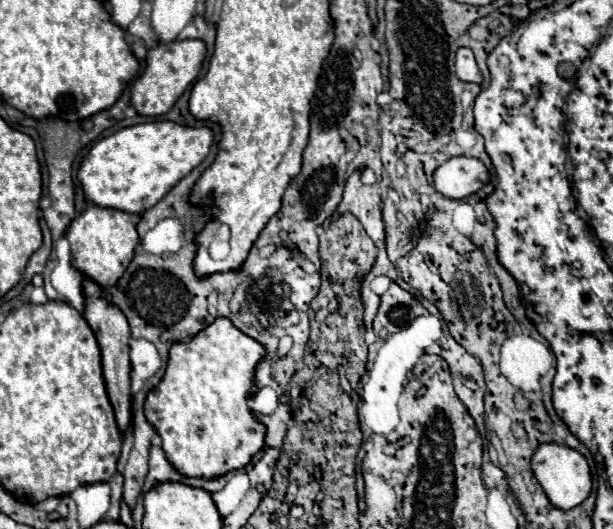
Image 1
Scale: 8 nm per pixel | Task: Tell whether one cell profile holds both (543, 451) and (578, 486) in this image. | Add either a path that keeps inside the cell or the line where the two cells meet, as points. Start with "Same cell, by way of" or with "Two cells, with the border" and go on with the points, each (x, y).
Same cell, by way of (561, 467)

